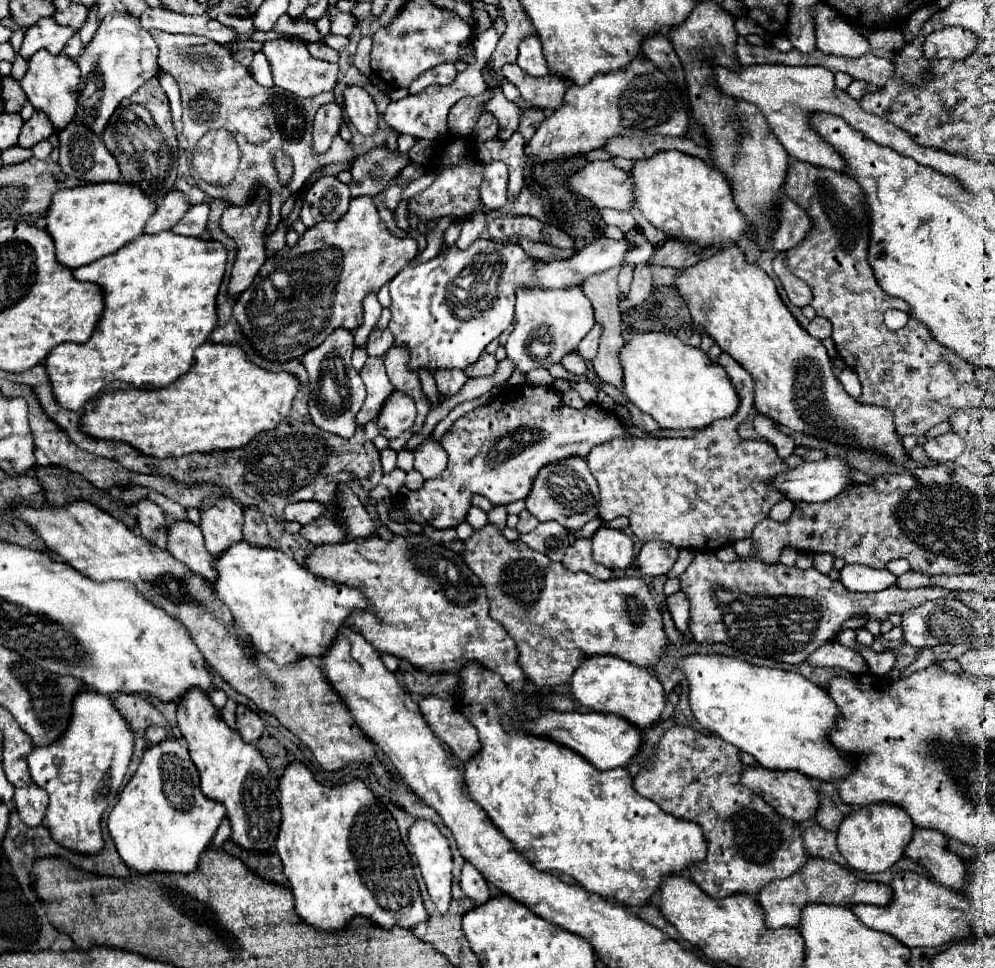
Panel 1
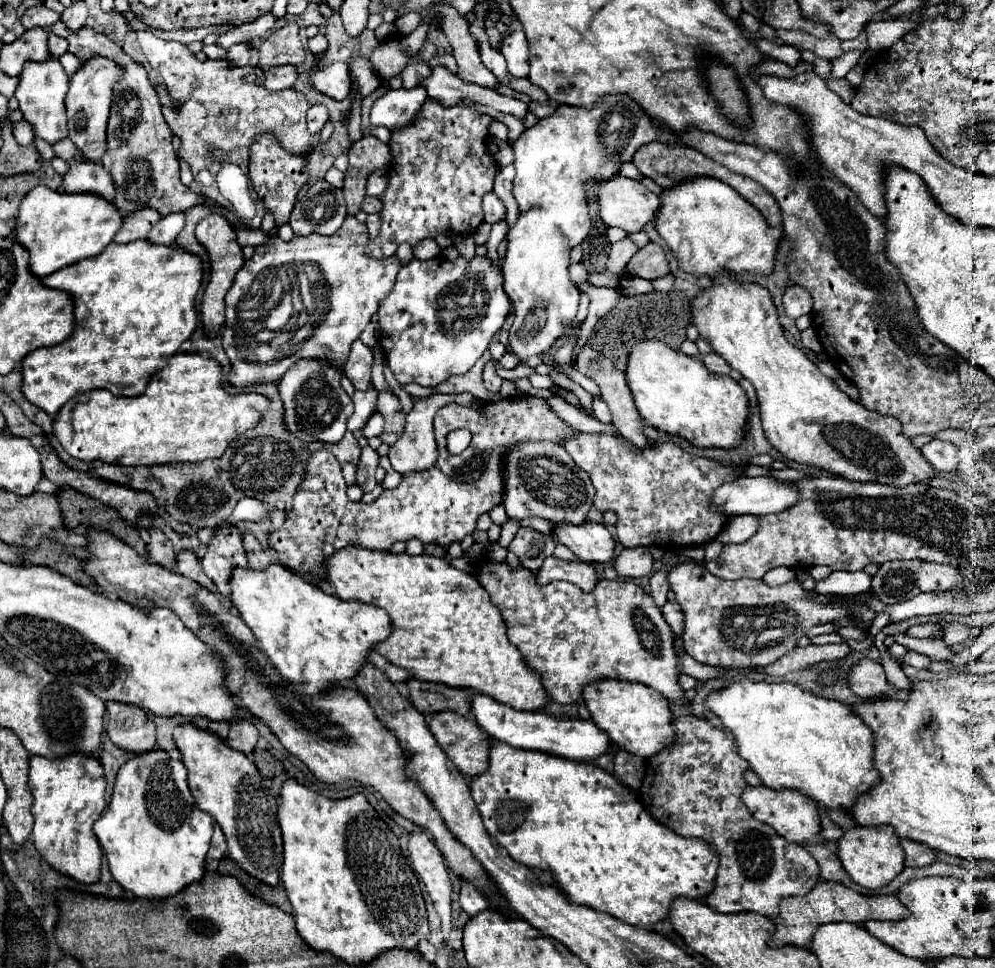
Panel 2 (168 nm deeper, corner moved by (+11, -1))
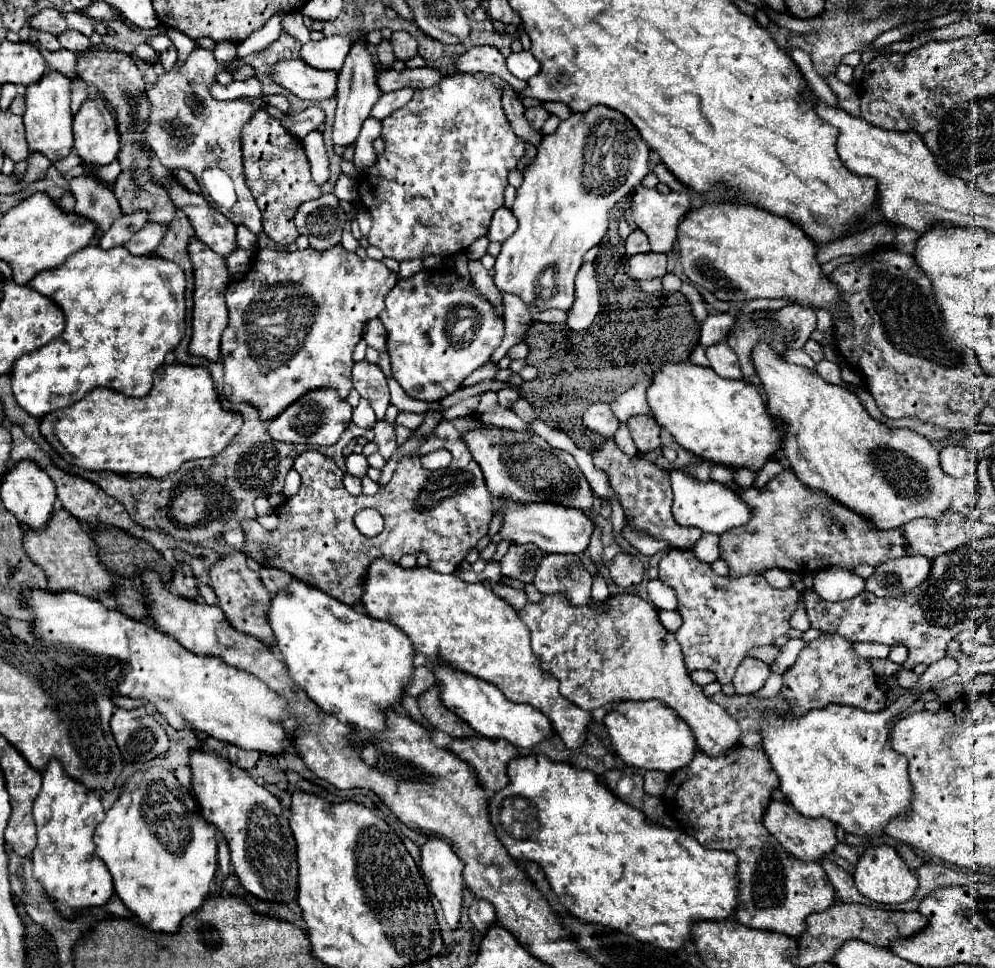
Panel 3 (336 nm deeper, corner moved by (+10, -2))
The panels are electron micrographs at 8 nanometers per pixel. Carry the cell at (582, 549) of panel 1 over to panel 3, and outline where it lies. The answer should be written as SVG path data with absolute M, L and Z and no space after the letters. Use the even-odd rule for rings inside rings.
M566 553L566 555L544 555L540 561L540 567L534 577L534 587L544 593L544 595L554 595L562 593L568 597L568 603L574 607L590 603L590 587L592 587L592 575L584 569L582 561L578 555Z

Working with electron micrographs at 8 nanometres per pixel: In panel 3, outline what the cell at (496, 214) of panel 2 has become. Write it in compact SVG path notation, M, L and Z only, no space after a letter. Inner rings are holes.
M500 207L500 211L496 211L496 215L492 217L492 223L488 229L488 239L504 243L516 231L516 227L518 227L518 223L516 223L516 217L512 215L512 211L506 207Z

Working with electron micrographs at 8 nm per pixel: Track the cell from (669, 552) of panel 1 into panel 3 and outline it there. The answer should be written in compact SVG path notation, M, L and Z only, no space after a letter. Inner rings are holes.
M618 553L610 563L610 577L618 587L634 587L644 579L644 565L638 557L630 553Z

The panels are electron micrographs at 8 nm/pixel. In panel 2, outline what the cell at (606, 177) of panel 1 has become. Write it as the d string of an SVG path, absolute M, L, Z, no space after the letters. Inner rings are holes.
M615 174L609 180L597 180L597 206L601 220L607 226L617 226L623 228L627 234L633 234L653 220L655 212L659 210L659 196L649 192L641 182Z

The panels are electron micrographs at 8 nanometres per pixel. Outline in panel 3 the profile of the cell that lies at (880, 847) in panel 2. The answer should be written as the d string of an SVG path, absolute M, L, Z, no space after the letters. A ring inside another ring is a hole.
M880 845L880 847L870 847L860 861L856 863L856 873L854 873L854 881L856 881L856 889L882 905L900 905L906 903L914 897L916 889L918 889L918 877L914 871L910 871L906 867L906 863L896 855L896 851L890 845Z

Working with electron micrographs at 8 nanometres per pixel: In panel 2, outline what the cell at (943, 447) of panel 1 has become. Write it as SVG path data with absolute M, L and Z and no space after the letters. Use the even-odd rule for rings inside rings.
M931 440L921 448L921 454L927 458L927 462L933 468L941 472L949 472L957 468L957 448L951 442Z

